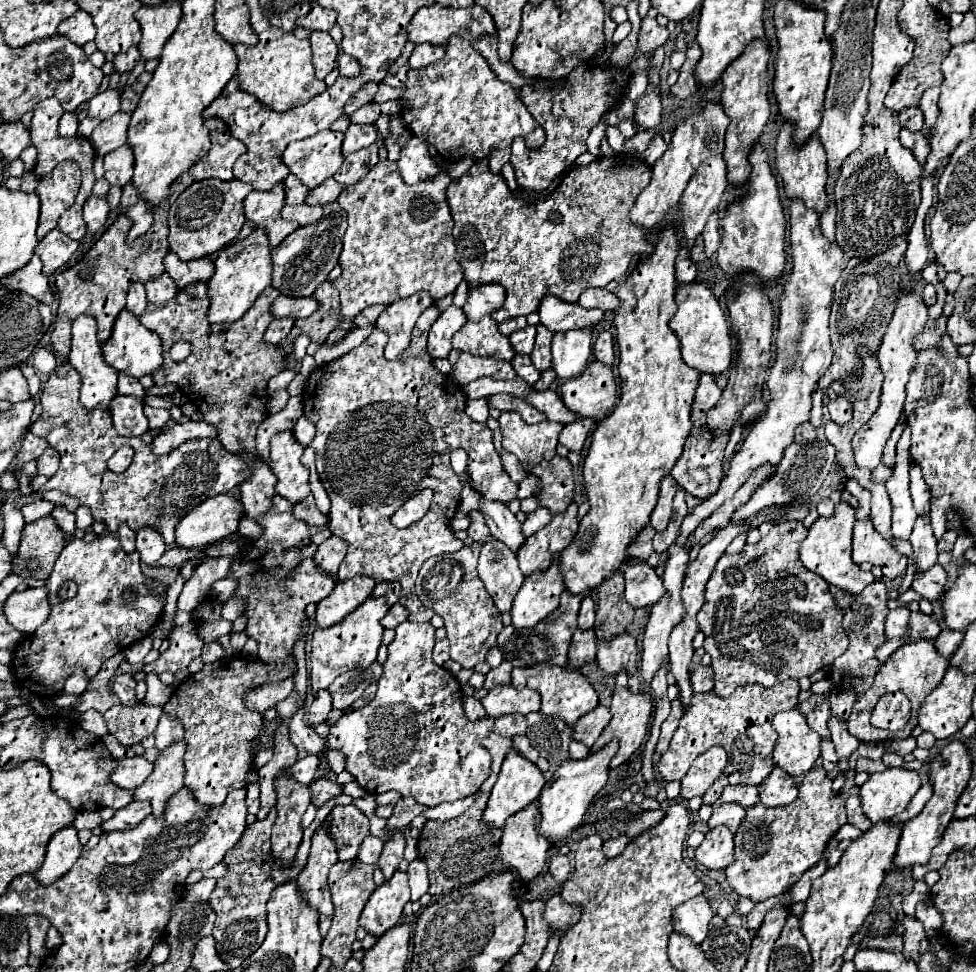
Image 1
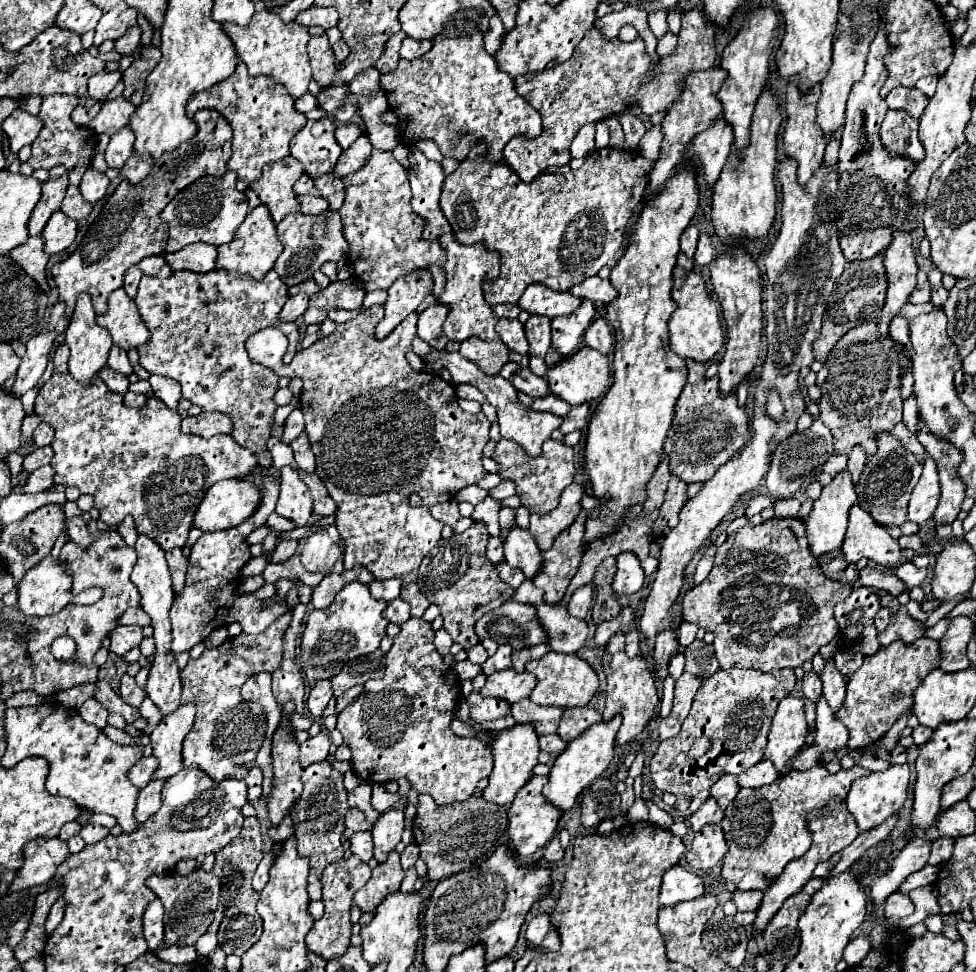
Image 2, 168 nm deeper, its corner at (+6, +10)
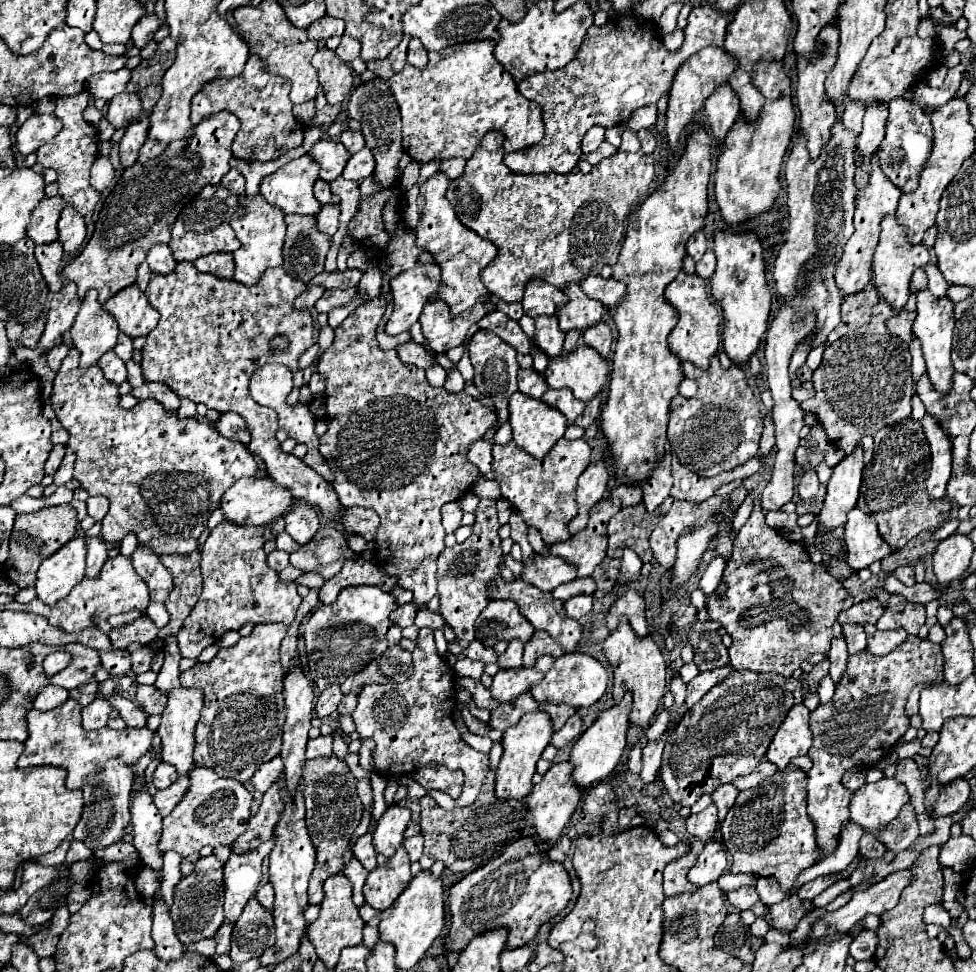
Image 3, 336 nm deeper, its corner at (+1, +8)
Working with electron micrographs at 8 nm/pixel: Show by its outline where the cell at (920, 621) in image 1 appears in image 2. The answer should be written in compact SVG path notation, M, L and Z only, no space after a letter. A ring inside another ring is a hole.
M896 598L889 604L891 612L890 625L878 633L878 643L882 647L888 647L890 643L902 639L906 643L912 643L914 639L924 635L924 625L920 621L916 621L914 617L908 615L906 607L901 605Z

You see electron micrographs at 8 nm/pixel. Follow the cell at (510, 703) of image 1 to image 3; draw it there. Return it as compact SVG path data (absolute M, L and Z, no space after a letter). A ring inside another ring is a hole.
M501 669L495 677L493 677L493 685L491 685L491 695L501 701L501 703L509 703L515 701L519 695L527 693L537 681L541 681L543 673L537 669Z

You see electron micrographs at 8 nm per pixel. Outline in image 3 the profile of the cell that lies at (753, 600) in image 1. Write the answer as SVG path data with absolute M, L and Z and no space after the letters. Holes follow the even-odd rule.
M755 507L749 521L741 527L739 535L733 539L733 557L727 561L723 571L723 581L727 585L725 597L717 597L713 591L705 599L705 607L711 621L719 621L721 627L731 635L731 667L735 671L749 669L749 671L773 671L785 677L791 677L795 669L803 661L807 661L815 653L827 653L831 639L833 639L833 623L843 609L853 605L853 595L829 575L823 563L813 563L805 549L805 543L791 541L779 529L769 527L763 519L761 507ZM791 611L791 621L783 615Z

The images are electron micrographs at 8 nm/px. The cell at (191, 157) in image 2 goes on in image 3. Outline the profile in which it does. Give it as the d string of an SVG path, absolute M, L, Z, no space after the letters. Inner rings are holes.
M213 113L193 127L191 137L169 143L157 159L145 165L135 163L123 171L115 191L111 189L103 201L93 237L81 255L63 269L63 275L77 285L81 299L89 289L97 289L99 301L105 303L117 291L135 283L137 267L145 261L147 251L153 245L167 243L171 239L169 225L177 219L181 207L205 185L217 185L229 171L229 159L233 157L231 145L237 129L239 121L233 113Z

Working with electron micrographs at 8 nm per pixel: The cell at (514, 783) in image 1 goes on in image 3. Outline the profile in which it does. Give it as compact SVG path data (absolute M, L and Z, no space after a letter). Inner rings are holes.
M533 711L521 717L521 721L513 727L509 727L503 733L503 757L499 761L499 767L495 769L495 793L499 799L523 799L533 789L533 773L535 765L543 753L543 749L549 745L553 735L553 725L547 713Z

